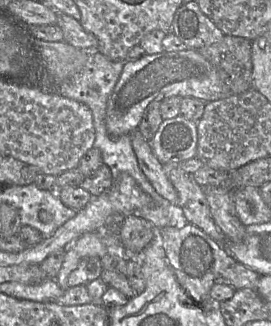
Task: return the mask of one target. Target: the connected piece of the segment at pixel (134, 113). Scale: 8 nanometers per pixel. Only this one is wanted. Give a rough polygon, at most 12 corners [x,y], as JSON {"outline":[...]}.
{"outline":[[196,49],[125,61],[107,102],[113,137],[167,97],[232,95]]}

